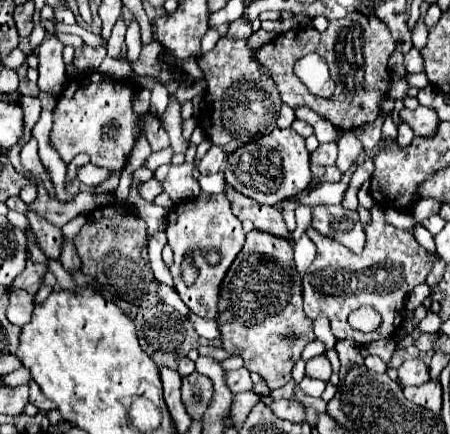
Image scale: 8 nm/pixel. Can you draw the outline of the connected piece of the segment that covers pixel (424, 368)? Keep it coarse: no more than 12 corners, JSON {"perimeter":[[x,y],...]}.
{"perimeter":[[421,358],[405,360],[399,368],[401,386],[429,380],[429,366]]}

